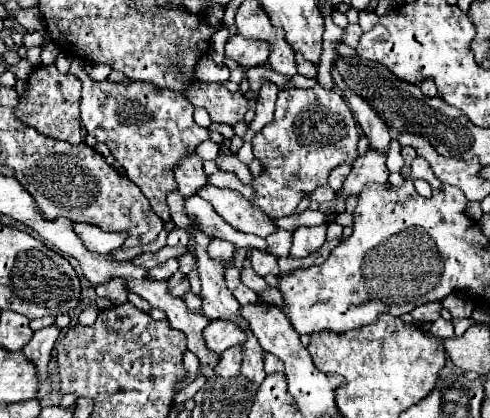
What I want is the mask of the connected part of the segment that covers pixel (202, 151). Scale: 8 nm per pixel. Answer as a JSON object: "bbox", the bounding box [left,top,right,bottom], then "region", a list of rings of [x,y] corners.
{"bbox":[195,139,219,161],"region":[[[210,139],[202,142],[195,150],[196,155],[201,161],[215,159],[218,156],[219,144]]]}

